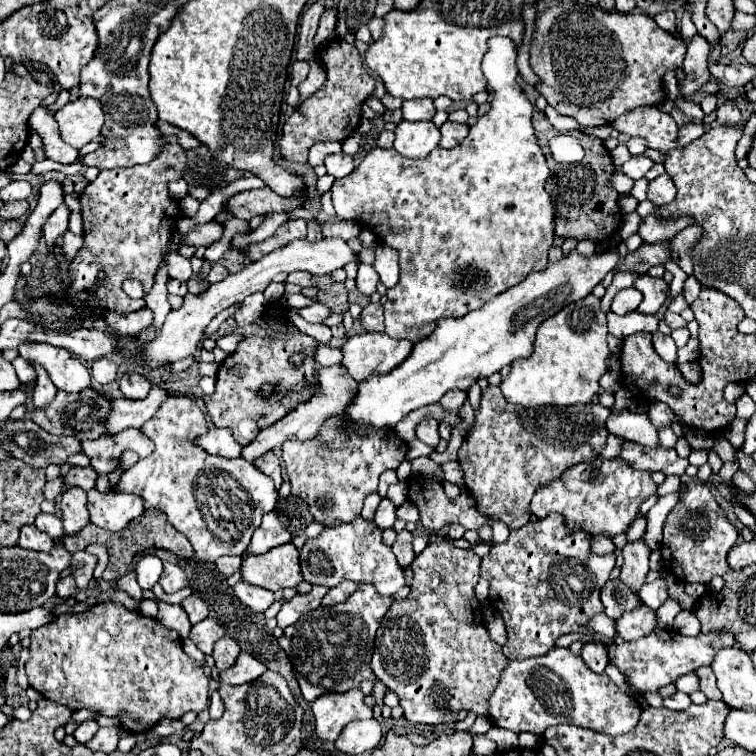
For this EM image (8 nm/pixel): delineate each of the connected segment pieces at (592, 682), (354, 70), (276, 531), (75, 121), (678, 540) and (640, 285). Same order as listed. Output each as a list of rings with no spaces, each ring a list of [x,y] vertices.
[[[562,647],[552,649],[544,657],[510,661],[490,699],[490,719],[494,725],[514,733],[530,731],[534,735],[542,735],[548,727],[570,723],[616,737],[634,731],[640,713],[642,707],[622,693],[606,673],[594,673],[582,657]]]
[[[334,39],[328,47],[324,47],[324,51],[318,51],[318,57],[324,63],[328,81],[320,91],[310,95],[300,109],[296,109],[284,125],[280,153],[290,163],[308,163],[308,151],[314,143],[348,139],[360,125],[360,103],[374,91],[374,79],[364,71],[360,53],[352,43]]]
[[[296,495],[280,499],[276,509],[266,513],[262,525],[254,531],[248,553],[266,553],[272,547],[290,543],[296,535],[302,535],[310,523],[314,523],[314,519],[306,501]]]
[[[80,97],[56,111],[62,139],[74,149],[82,149],[94,137],[100,135],[104,125],[102,103],[92,97]]]
[[[692,481],[688,483],[688,493],[684,493],[680,503],[668,513],[660,551],[664,565],[672,571],[674,577],[682,579],[684,583],[710,583],[712,577],[726,575],[730,571],[726,557],[736,541],[738,531],[724,517],[710,489],[700,481]]]
[[[642,275],[636,283],[636,289],[640,289],[640,293],[644,295],[644,301],[640,303],[638,311],[646,313],[646,315],[654,315],[658,313],[658,309],[664,305],[666,301],[666,293],[668,293],[668,283],[664,279],[652,279],[648,275]]]

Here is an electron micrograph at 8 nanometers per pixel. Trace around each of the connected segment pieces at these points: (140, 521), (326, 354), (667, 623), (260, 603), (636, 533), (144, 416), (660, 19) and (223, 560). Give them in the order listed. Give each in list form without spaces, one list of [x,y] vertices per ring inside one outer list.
[[[146,509],[144,515],[140,515],[138,519],[134,519],[132,523],[128,523],[128,527],[124,527],[122,531],[118,533],[110,533],[110,531],[104,531],[100,527],[96,527],[94,523],[88,523],[82,531],[74,533],[74,535],[66,535],[64,537],[64,547],[70,551],[70,553],[76,553],[76,551],[82,551],[86,545],[90,543],[98,543],[98,545],[106,545],[108,547],[108,555],[110,555],[110,561],[108,561],[108,567],[104,571],[104,579],[106,581],[116,581],[120,577],[126,575],[132,559],[142,553],[142,551],[148,551],[148,549],[164,549],[164,551],[170,551],[178,557],[186,557],[186,559],[192,559],[194,557],[194,549],[192,549],[192,543],[180,533],[176,531],[170,523],[168,523],[168,517],[160,511],[160,509]]]
[[[320,344],[316,351],[316,362],[322,367],[339,364],[342,357],[343,353],[340,349],[332,348],[328,344]]]
[[[668,597],[668,599],[666,599],[666,603],[664,603],[660,609],[656,609],[660,629],[670,629],[670,627],[672,627],[672,623],[674,623],[674,617],[676,617],[680,611],[684,611],[684,609],[682,609],[682,605],[680,605],[676,599]]]
[[[244,581],[234,585],[234,593],[254,613],[264,613],[274,603],[274,593],[272,591],[262,589],[262,587],[252,587],[252,585],[244,583]]]
[[[638,513],[638,515],[636,515],[636,519],[634,519],[634,521],[628,525],[628,529],[626,529],[628,541],[632,541],[632,539],[640,537],[644,531],[646,531],[646,517],[644,517],[642,513]]]
[[[152,385],[150,393],[142,401],[128,401],[128,399],[114,399],[112,413],[108,415],[108,431],[120,433],[126,427],[140,427],[146,423],[154,413],[160,409],[160,405],[170,397],[170,393],[162,385]]]
[[[666,11],[666,13],[660,13],[654,17],[654,21],[668,33],[674,33],[676,31],[676,15],[672,11]]]
[[[226,555],[226,557],[220,557],[220,559],[216,561],[216,567],[218,567],[218,571],[220,571],[224,577],[230,577],[234,571],[240,569],[240,563],[242,563],[242,557]]]

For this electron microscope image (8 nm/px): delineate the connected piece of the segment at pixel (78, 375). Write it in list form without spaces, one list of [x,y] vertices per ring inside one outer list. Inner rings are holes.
[[[26,341],[18,347],[18,351],[26,361],[44,367],[58,389],[76,393],[90,387],[90,373],[86,365],[66,349],[48,343]]]

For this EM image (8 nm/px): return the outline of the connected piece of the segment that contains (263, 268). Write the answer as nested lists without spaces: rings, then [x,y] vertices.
[[[296,239],[268,255],[264,255],[260,261],[254,261],[250,265],[246,265],[242,271],[228,275],[224,281],[210,285],[200,297],[188,293],[184,297],[184,305],[180,309],[172,309],[158,333],[156,339],[148,341],[134,357],[134,361],[142,367],[142,371],[156,371],[162,369],[174,361],[180,361],[184,357],[190,357],[196,353],[200,339],[204,337],[204,331],[208,327],[208,323],[226,307],[230,307],[232,303],[238,303],[242,299],[246,299],[250,293],[258,293],[264,291],[272,281],[286,281],[288,273],[302,269],[312,273],[314,277],[318,275],[330,275],[336,269],[342,269],[344,265],[358,261],[360,263],[360,253],[356,253],[344,239],[322,239],[322,241],[314,241],[310,243],[308,239]]]

